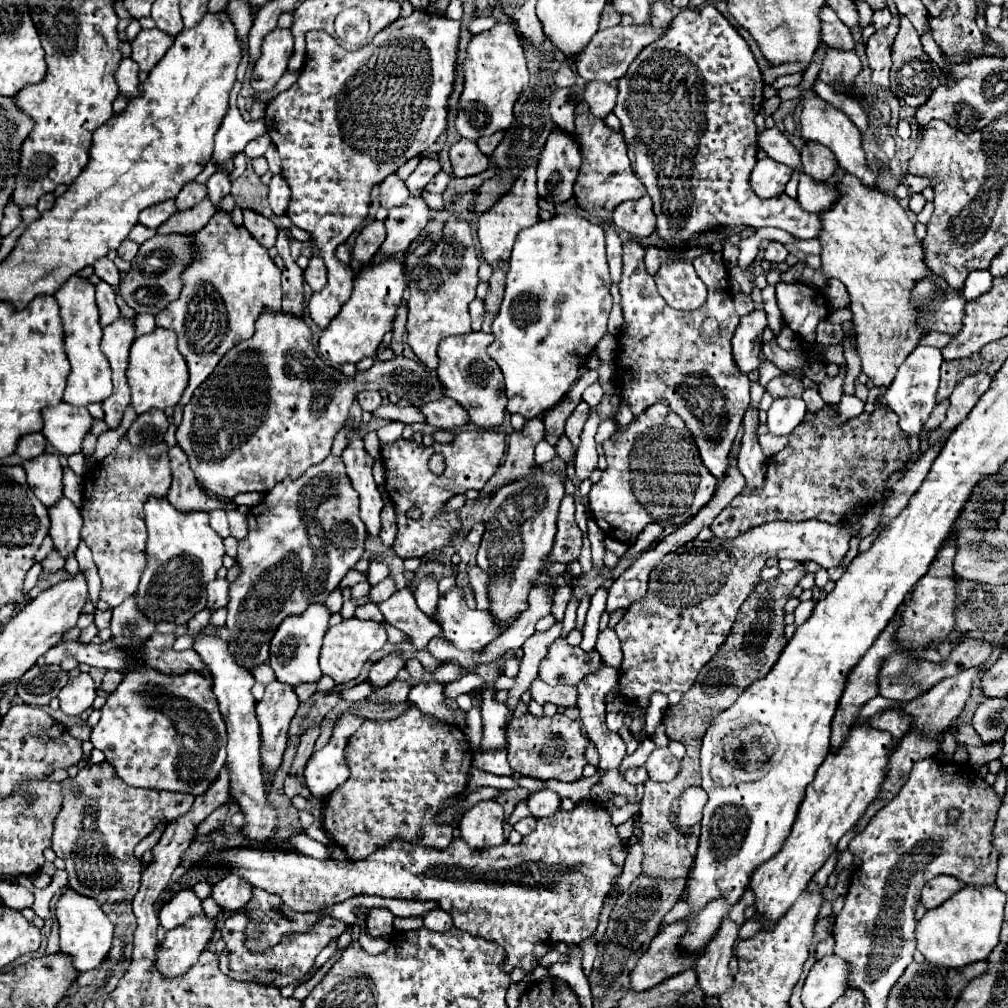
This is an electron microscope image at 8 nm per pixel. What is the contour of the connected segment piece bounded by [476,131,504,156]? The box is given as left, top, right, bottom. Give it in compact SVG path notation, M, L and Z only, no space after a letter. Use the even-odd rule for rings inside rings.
M498 131L496 134L492 134L492 136L482 136L480 140L476 140L476 144L478 144L478 148L486 154L486 156L490 156L492 152L494 152L494 148L500 144L500 140L504 137L503 131Z

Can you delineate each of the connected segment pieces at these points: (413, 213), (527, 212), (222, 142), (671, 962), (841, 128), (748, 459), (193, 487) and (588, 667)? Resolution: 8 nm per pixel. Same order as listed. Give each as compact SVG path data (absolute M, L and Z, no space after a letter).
M422 196L408 198L404 204L390 208L386 224L386 240L378 252L378 258L382 256L394 256L404 254L412 240L420 236L420 232L426 228L430 220L430 208Z
M536 160L528 162L528 168L520 174L520 178L516 180L516 184L510 188L508 194L502 196L502 200L498 200L488 212L484 212L480 216L478 222L478 240L482 246L482 256L488 264L500 264L500 262L508 262L510 260L510 252L516 240L516 234L522 228L534 226L536 222L540 222L540 208L538 208L538 194L536 194Z
M234 86L232 94L230 94L230 110L228 114L224 116L216 136L214 136L214 160L216 164L224 164L226 160L230 160L234 154L242 152L244 146L254 140L256 136L262 136L266 132L266 122L264 120L252 120L252 122L246 122L238 110L238 104L236 104L236 96L238 96L238 90Z
M674 922L650 942L648 950L640 956L638 964L630 972L630 988L634 992L644 992L662 980L694 966L694 958L680 952L680 936L684 930L686 926L682 922Z
M806 90L804 92L804 110L800 114L800 134L804 140L814 140L826 148L830 148L838 160L838 164L848 170L850 174L858 176L866 186L876 186L876 178L874 174L868 170L868 164L866 164L866 156L864 156L864 150L860 146L860 130L858 126L840 110L836 110L834 106L826 104L820 96L816 96L814 92Z
M748 408L748 412L744 414L742 420L742 446L740 446L740 454L738 454L738 468L746 478L746 486L750 490L760 488L764 482L764 474L766 474L766 458L762 454L762 448L758 444L758 420L760 408Z
M176 444L168 450L170 456L170 464L172 464L172 486L168 490L168 500L172 504L176 504L178 510L190 512L190 510L214 510L214 508L236 508L234 502L222 502L218 498L210 498L196 482L190 464L188 464L188 456L186 452Z
M558 638L548 646L544 662L540 662L538 676L550 686L570 684L576 686L588 672L594 672L600 664L598 652L584 652L570 646L564 638Z

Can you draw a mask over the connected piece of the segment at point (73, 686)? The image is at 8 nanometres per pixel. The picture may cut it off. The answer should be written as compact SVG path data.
M82 672L76 678L70 678L66 682L66 686L58 692L58 698L60 698L60 710L64 714L78 716L86 708L90 708L94 698L96 698L94 680L90 678L90 674Z

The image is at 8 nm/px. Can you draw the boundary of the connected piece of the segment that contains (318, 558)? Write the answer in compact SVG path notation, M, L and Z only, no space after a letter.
M328 456L324 462L308 468L304 476L296 480L284 480L276 484L258 506L248 512L248 536L240 540L238 564L242 566L240 576L230 584L228 602L228 630L230 630L230 650L234 658L244 668L268 662L268 644L280 626L280 622L290 614L300 614L312 602L324 602L328 594L340 584L350 568L364 554L366 528L360 520L358 492L348 480L342 458Z

